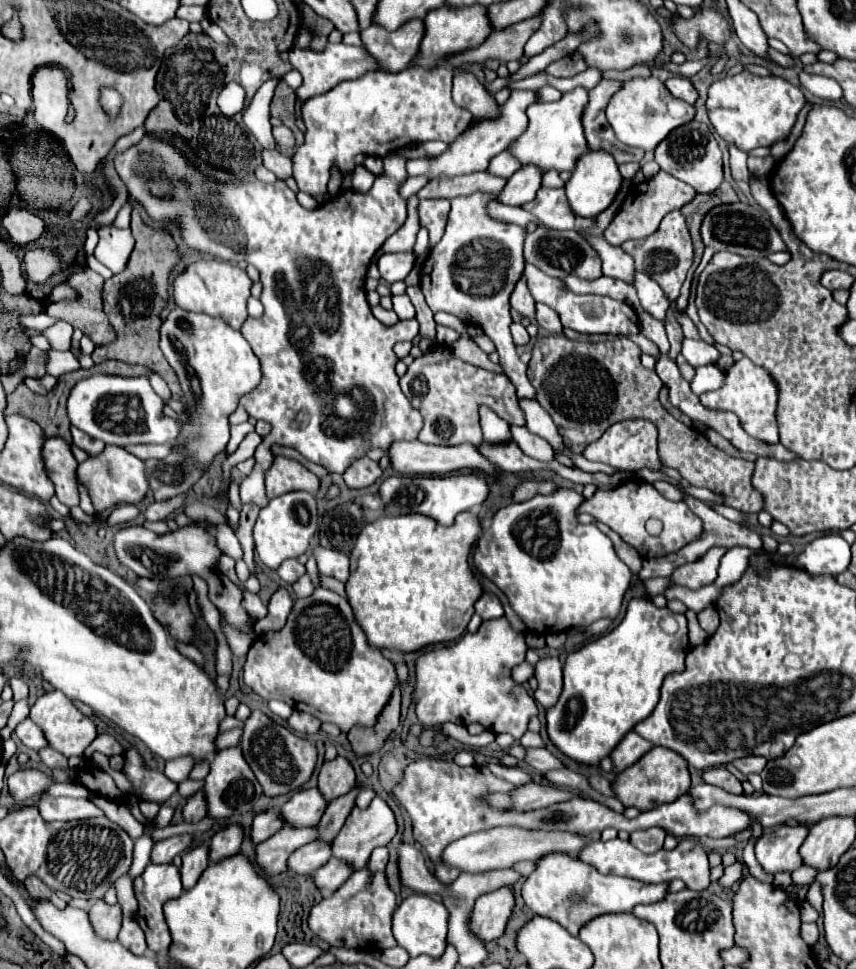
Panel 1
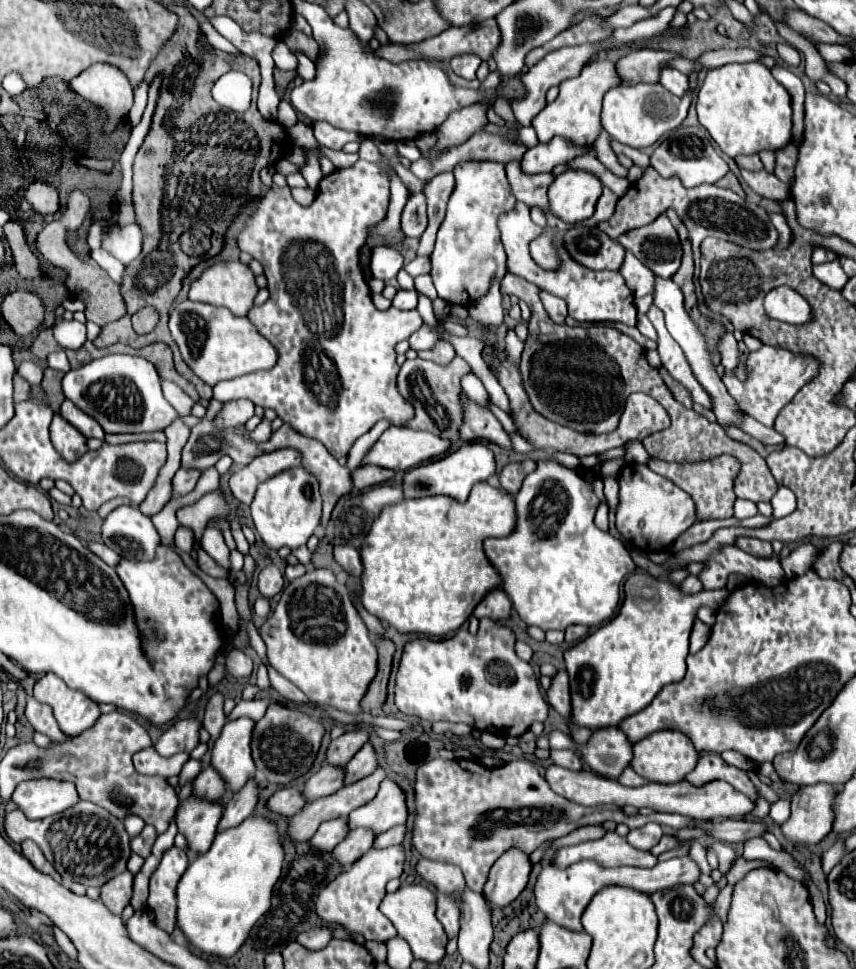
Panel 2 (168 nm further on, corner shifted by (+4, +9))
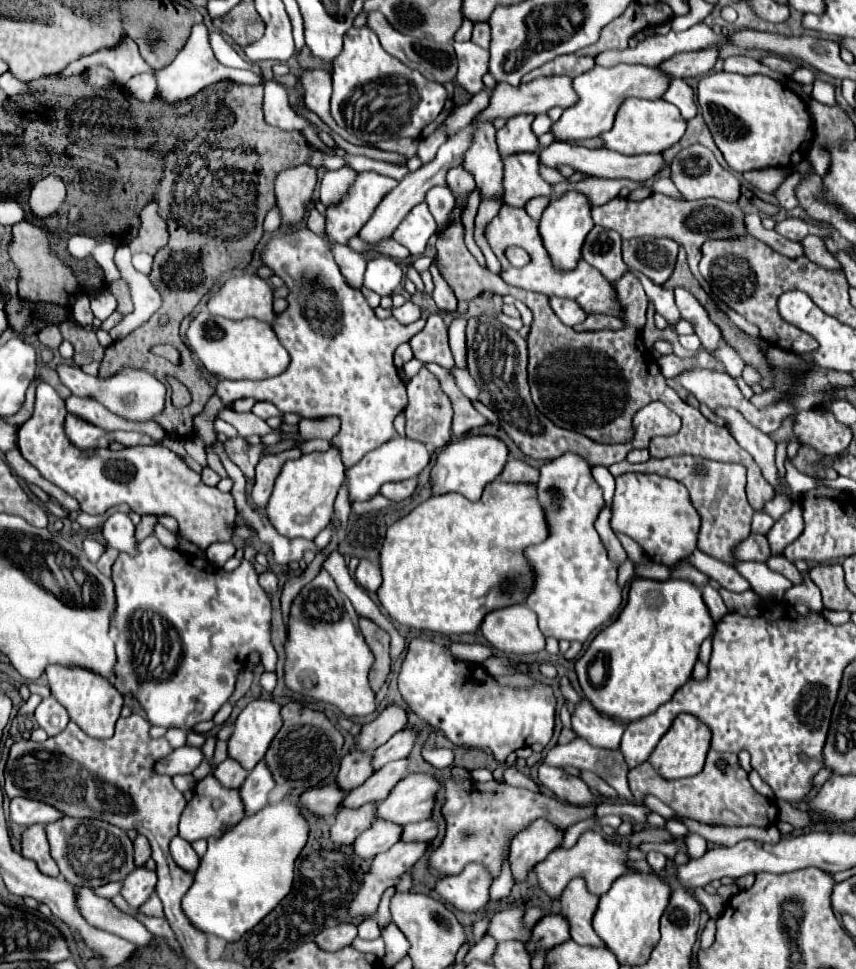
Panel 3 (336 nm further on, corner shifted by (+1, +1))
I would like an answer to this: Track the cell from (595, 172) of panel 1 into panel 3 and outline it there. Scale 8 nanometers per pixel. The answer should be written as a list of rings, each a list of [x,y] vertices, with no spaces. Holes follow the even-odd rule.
[[[567,193],[549,203],[549,207],[545,209],[539,221],[539,233],[557,271],[573,271],[577,267],[577,261],[581,259],[581,245],[587,233],[593,229],[593,225],[595,223],[591,219],[591,205],[585,195]]]

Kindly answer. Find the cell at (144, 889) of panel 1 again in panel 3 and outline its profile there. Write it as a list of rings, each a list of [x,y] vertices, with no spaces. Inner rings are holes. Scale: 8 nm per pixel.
[[[175,837],[171,841],[171,855],[173,855],[175,863],[181,865],[189,873],[195,873],[199,861],[201,861],[199,855],[195,853],[195,849],[191,847],[191,843],[185,841],[185,839],[181,839],[181,837]]]

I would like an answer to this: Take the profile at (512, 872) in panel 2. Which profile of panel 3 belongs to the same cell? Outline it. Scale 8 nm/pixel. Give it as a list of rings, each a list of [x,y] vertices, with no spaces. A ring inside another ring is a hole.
[[[545,819],[533,821],[529,829],[523,829],[523,833],[517,833],[511,843],[511,871],[515,875],[515,881],[523,881],[527,871],[537,863],[543,861],[553,849],[557,849],[563,843],[563,829],[557,829],[557,825],[549,825]]]

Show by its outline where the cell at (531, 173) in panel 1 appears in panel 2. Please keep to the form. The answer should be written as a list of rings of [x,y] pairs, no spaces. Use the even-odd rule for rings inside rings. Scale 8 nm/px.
[[[554,137],[546,145],[538,143],[536,147],[528,149],[524,153],[524,157],[520,159],[520,165],[522,165],[524,173],[532,173],[532,175],[550,173],[554,169],[554,165],[564,165],[566,161],[570,161],[572,157],[582,155],[582,153],[584,153],[584,149],[570,145],[562,137]]]

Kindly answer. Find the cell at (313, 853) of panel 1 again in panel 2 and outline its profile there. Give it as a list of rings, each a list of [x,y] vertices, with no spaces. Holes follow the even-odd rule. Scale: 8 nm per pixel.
[[[332,819],[332,821],[324,821],[318,831],[314,833],[314,837],[310,839],[310,845],[314,845],[314,849],[322,849],[322,851],[332,851],[344,837],[346,837],[346,819]]]

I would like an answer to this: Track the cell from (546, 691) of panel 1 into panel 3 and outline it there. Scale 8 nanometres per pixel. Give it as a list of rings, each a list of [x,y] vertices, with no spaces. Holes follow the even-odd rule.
[[[589,701],[577,705],[571,723],[573,723],[573,731],[579,737],[583,737],[589,745],[609,751],[619,749],[625,725],[605,717],[603,713],[597,713],[593,705],[589,705]]]

